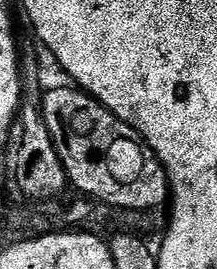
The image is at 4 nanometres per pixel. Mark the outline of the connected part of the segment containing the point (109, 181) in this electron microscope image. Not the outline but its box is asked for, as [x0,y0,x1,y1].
[43,87,169,211]

